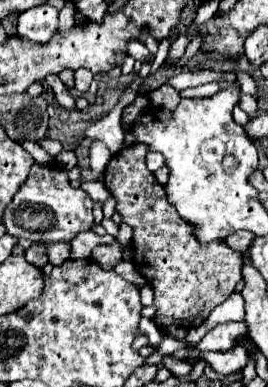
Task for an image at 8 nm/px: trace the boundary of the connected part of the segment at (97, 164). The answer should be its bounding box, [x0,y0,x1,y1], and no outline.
[90,140,112,180]

